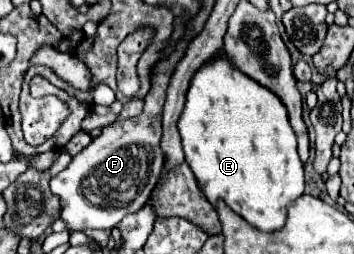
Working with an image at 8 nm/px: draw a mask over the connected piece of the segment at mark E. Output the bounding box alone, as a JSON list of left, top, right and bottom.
[178,52,304,232]

